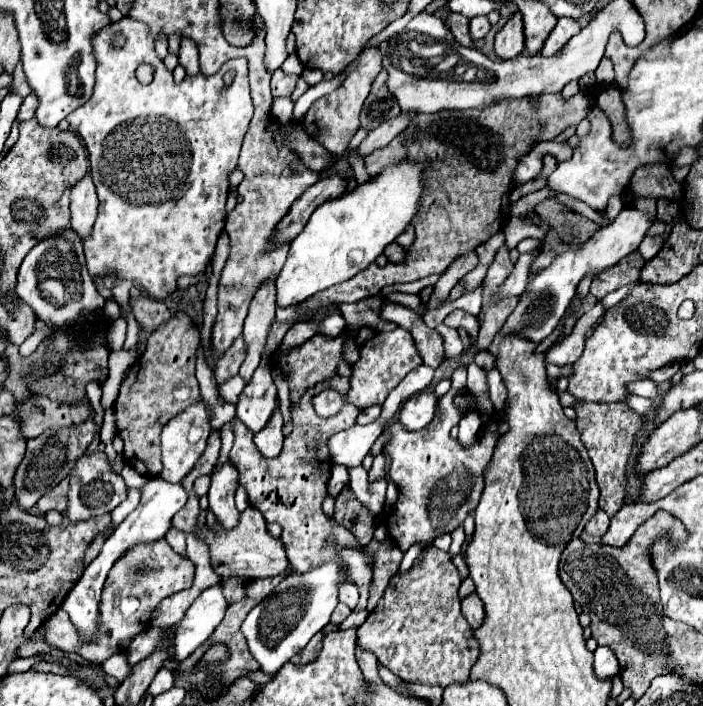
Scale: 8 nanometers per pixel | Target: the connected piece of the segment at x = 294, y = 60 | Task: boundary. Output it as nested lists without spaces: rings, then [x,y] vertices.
[[[293,53],[285,59],[285,65],[281,67],[285,73],[293,73],[293,75],[301,75],[303,73],[303,63],[299,61],[299,57]]]

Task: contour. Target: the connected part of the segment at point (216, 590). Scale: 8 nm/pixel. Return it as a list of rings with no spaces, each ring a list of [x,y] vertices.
[[[217,581],[191,603],[185,617],[177,623],[173,661],[179,663],[187,655],[191,655],[223,621],[225,611],[227,611],[227,601],[221,593],[221,581]]]

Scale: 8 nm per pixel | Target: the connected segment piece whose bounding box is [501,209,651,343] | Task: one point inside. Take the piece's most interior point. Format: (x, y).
(539, 310)

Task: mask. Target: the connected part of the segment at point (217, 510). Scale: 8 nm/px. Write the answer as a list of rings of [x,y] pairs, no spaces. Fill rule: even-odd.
[[[225,461],[219,469],[215,469],[211,473],[209,509],[229,529],[239,519],[239,511],[235,509],[235,503],[233,503],[233,495],[235,495],[237,487],[239,487],[239,471],[231,461]]]

